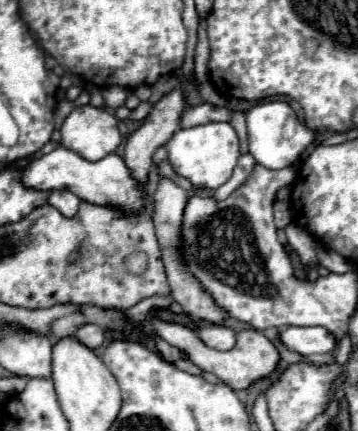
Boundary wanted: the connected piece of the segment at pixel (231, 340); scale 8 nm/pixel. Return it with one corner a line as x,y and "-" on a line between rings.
208,325
200,329
200,339
212,349
227,351
236,344
236,331
224,325

